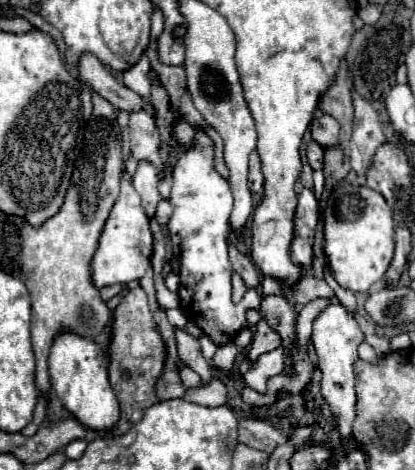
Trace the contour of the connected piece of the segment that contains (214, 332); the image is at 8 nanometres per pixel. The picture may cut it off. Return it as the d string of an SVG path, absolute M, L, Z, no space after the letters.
M198 130L194 136L194 148L190 148L186 154L182 154L174 168L174 184L172 184L172 218L168 222L170 234L178 234L182 238L180 242L180 310L186 314L190 322L194 322L216 346L224 346L236 338L236 334L246 328L246 312L258 310L261 304L261 296L254 289L248 289L242 300L235 304L232 302L232 274L234 268L228 258L228 240L230 240L230 212L232 212L232 194L228 182L214 170L214 142Z

